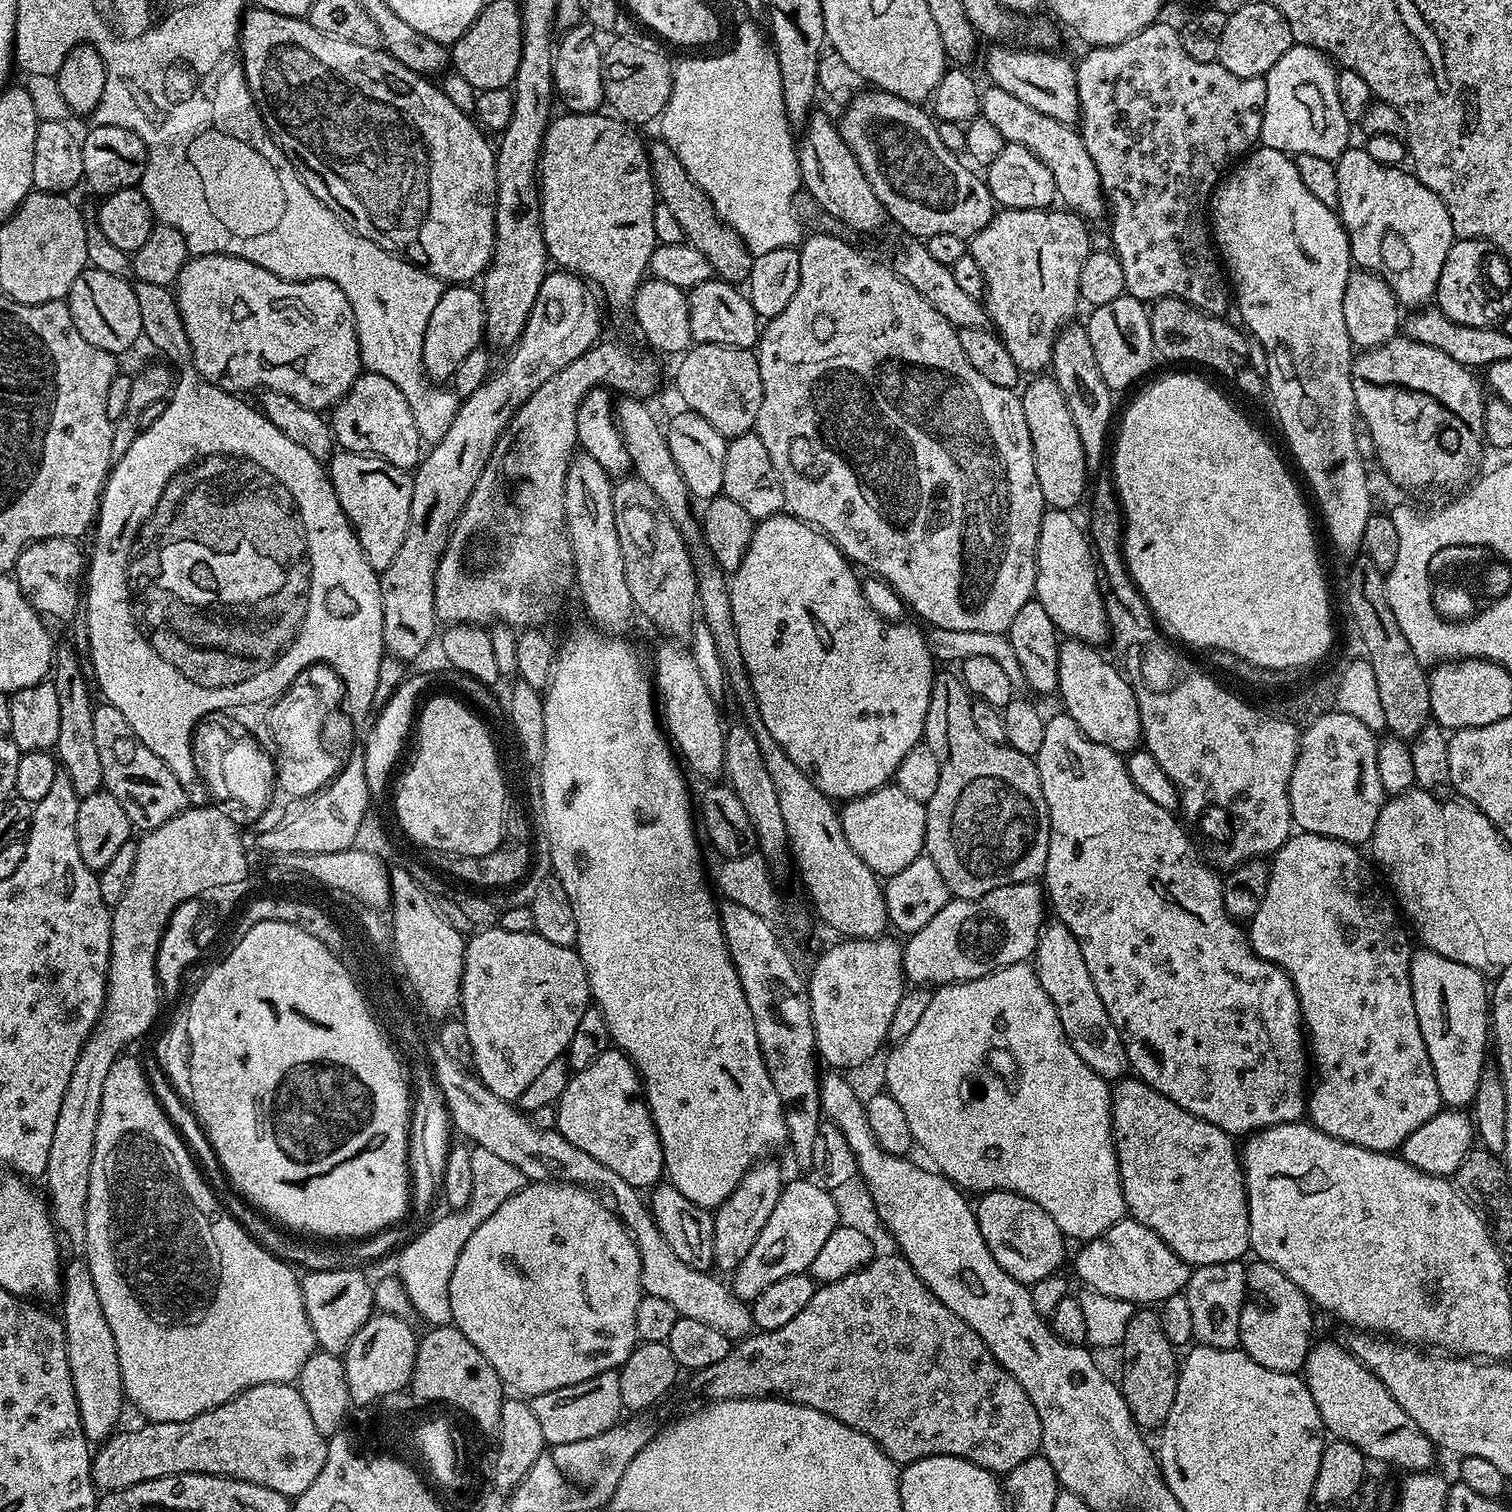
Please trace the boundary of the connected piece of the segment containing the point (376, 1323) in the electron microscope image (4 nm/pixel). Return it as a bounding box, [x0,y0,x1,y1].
[342,1312,418,1406]

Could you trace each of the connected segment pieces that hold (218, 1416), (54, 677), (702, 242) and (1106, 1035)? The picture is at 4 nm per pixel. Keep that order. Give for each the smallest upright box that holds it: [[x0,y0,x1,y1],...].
[[92,1382,328,1498],[50,643,104,798],[646,139,754,285],[1034,918,1130,1082]]

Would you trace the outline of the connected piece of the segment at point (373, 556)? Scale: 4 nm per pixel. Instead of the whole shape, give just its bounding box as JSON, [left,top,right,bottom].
[326,451,412,573]

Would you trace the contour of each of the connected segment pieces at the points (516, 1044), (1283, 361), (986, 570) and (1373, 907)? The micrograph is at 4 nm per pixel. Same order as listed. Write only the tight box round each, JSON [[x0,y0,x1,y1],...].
[[459,926,590,1101],[1210,146,1374,554],[756,235,1046,633],[1247,831,1442,1153]]

